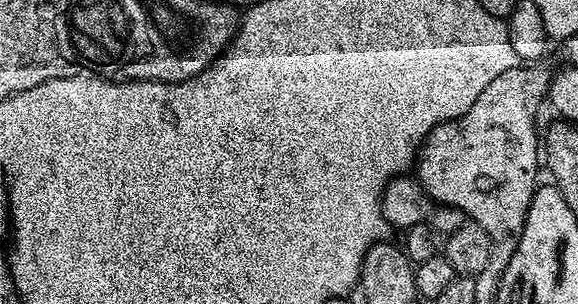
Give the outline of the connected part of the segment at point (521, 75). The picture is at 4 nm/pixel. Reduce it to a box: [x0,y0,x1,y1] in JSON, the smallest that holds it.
[417,66,552,274]

